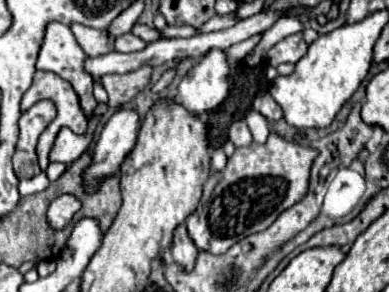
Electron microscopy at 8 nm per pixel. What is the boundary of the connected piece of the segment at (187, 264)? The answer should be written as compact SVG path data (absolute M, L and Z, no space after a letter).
M180 225L174 233L174 245L172 245L172 259L174 263L178 263L184 271L190 271L196 263L198 257L198 249L196 245L190 241L188 231L184 225Z

